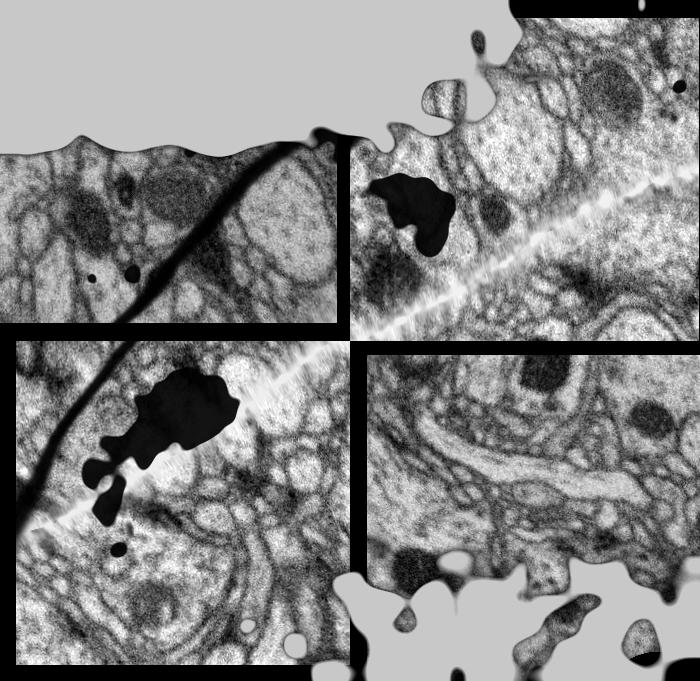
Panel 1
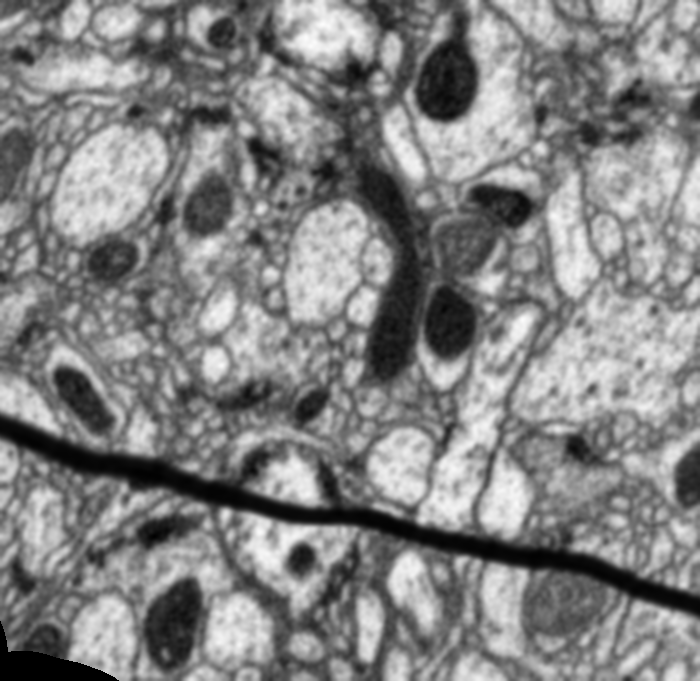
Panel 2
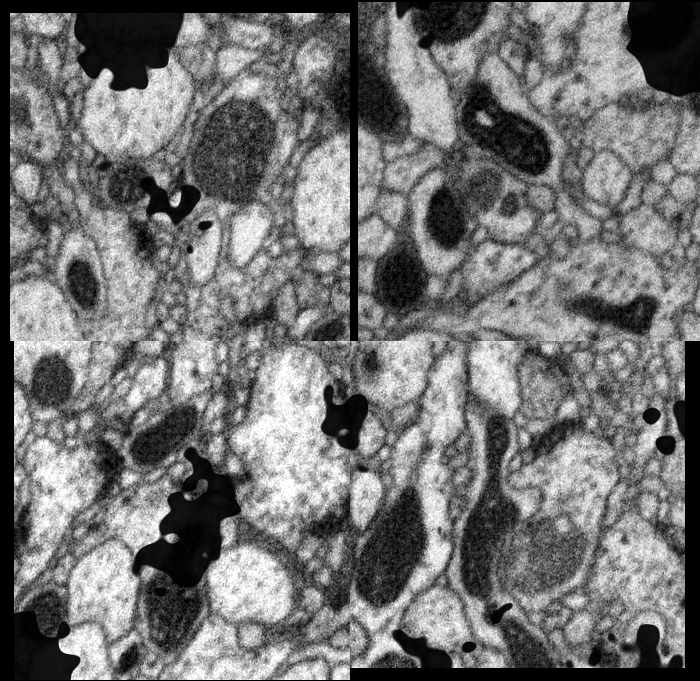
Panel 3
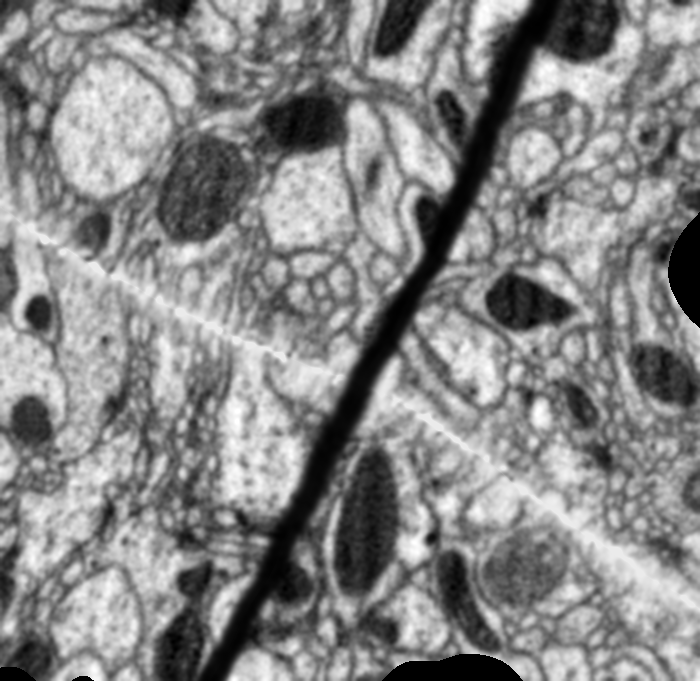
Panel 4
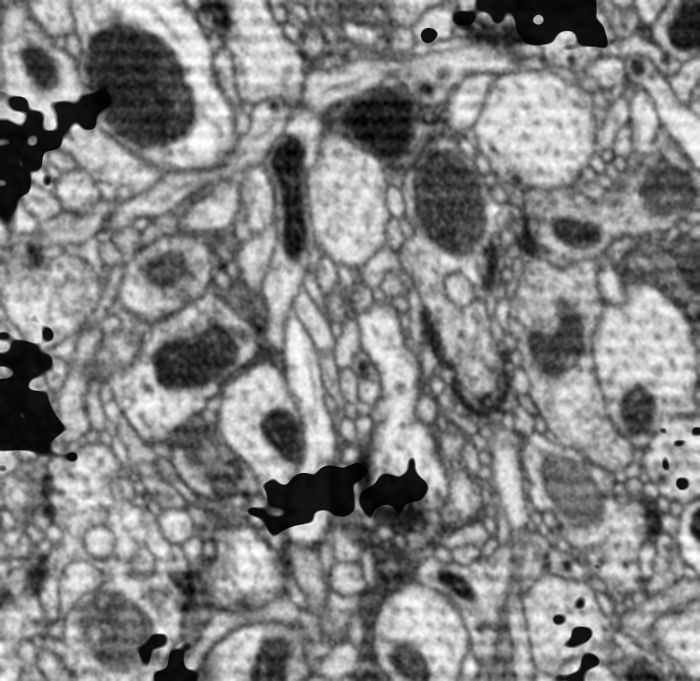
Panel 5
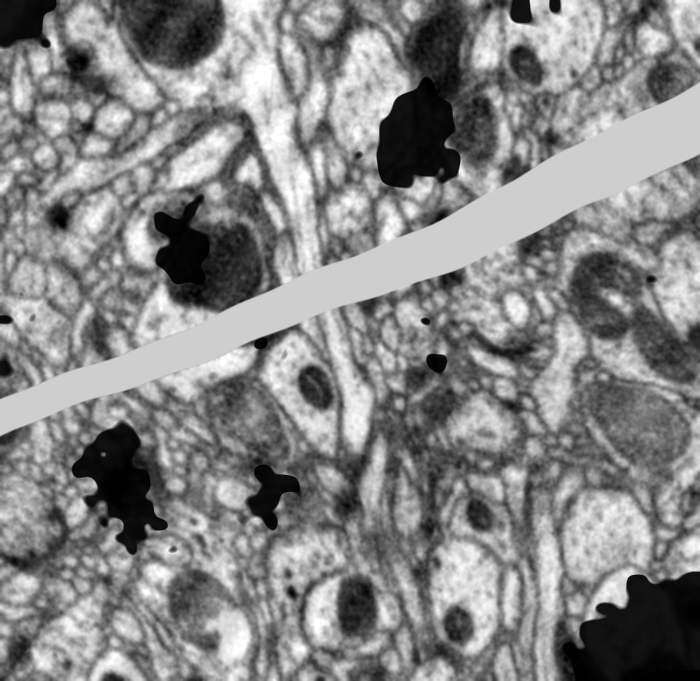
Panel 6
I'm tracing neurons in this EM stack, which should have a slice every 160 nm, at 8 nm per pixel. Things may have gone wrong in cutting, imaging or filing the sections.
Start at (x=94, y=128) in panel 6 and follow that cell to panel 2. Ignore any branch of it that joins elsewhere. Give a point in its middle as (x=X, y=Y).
(x=605, y=233)

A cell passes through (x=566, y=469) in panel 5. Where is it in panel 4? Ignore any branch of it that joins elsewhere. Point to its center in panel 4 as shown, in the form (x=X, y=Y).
(x=55, y=525)

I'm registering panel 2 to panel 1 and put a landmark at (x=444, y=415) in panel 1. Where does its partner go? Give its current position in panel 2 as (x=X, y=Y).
(x=206, y=444)

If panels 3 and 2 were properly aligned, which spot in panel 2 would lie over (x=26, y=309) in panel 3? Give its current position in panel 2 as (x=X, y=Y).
(x=11, y=389)

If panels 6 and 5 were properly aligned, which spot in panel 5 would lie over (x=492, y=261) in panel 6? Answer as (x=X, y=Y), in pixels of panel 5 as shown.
(x=454, y=294)

